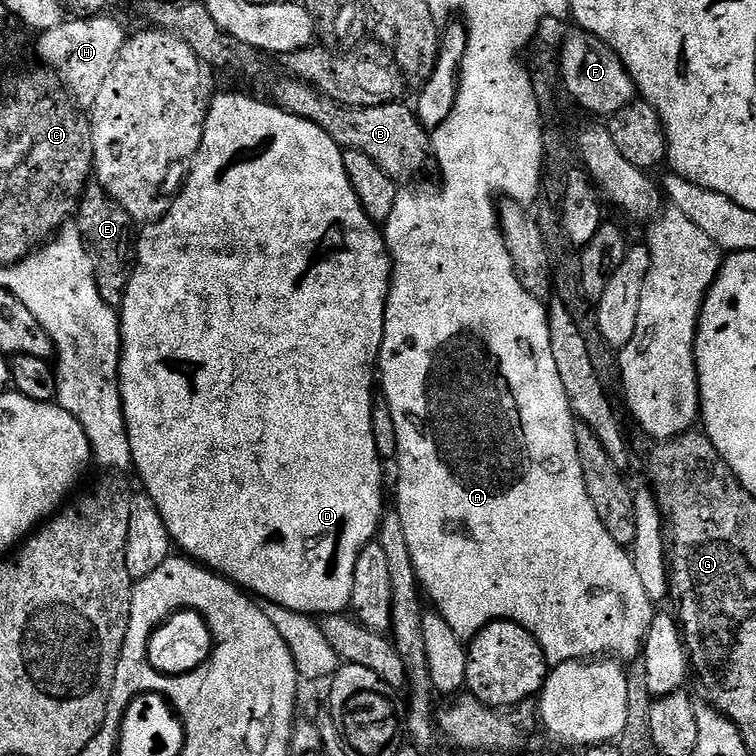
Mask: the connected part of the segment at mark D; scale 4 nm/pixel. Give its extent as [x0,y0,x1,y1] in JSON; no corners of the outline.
[118,92,392,618]

